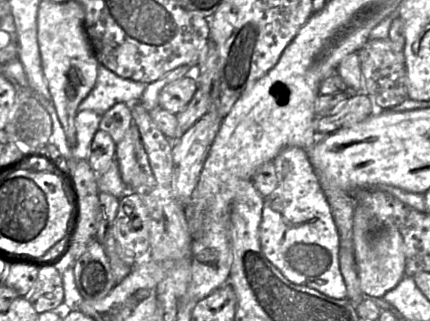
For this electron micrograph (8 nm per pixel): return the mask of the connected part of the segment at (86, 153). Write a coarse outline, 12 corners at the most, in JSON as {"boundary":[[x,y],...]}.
{"boundary":[[91,110],[75,116],[76,145],[66,160],[89,160],[101,117]]}

